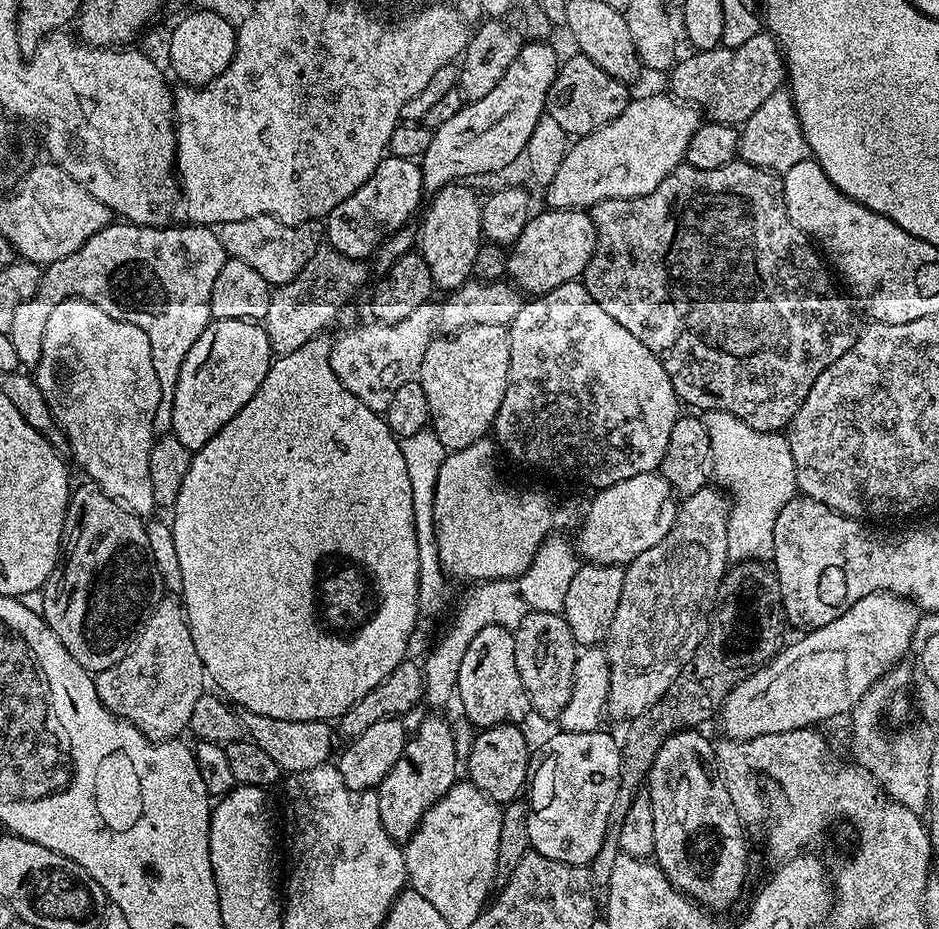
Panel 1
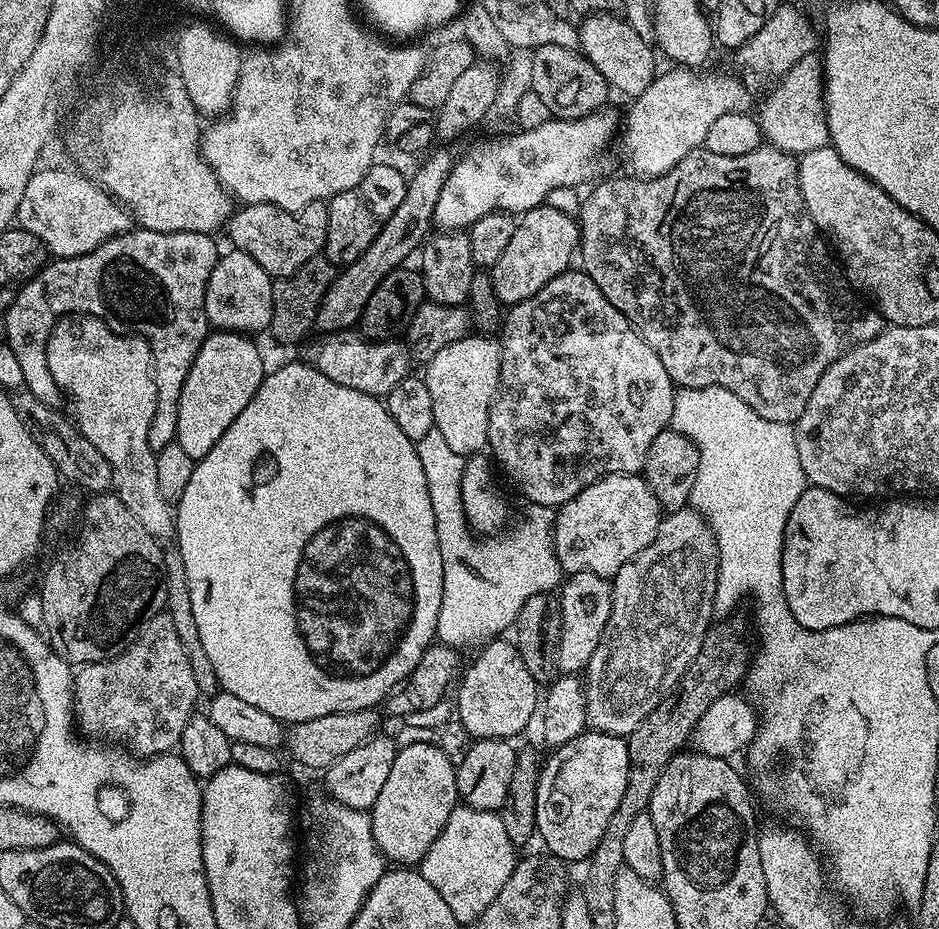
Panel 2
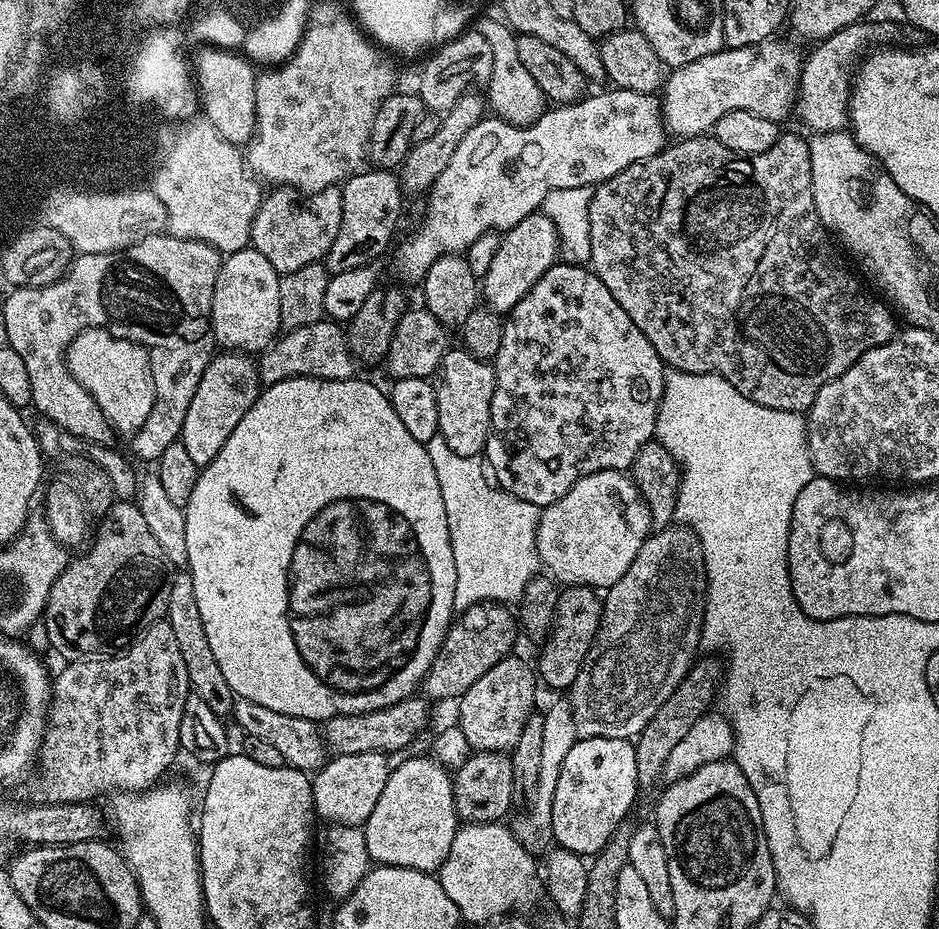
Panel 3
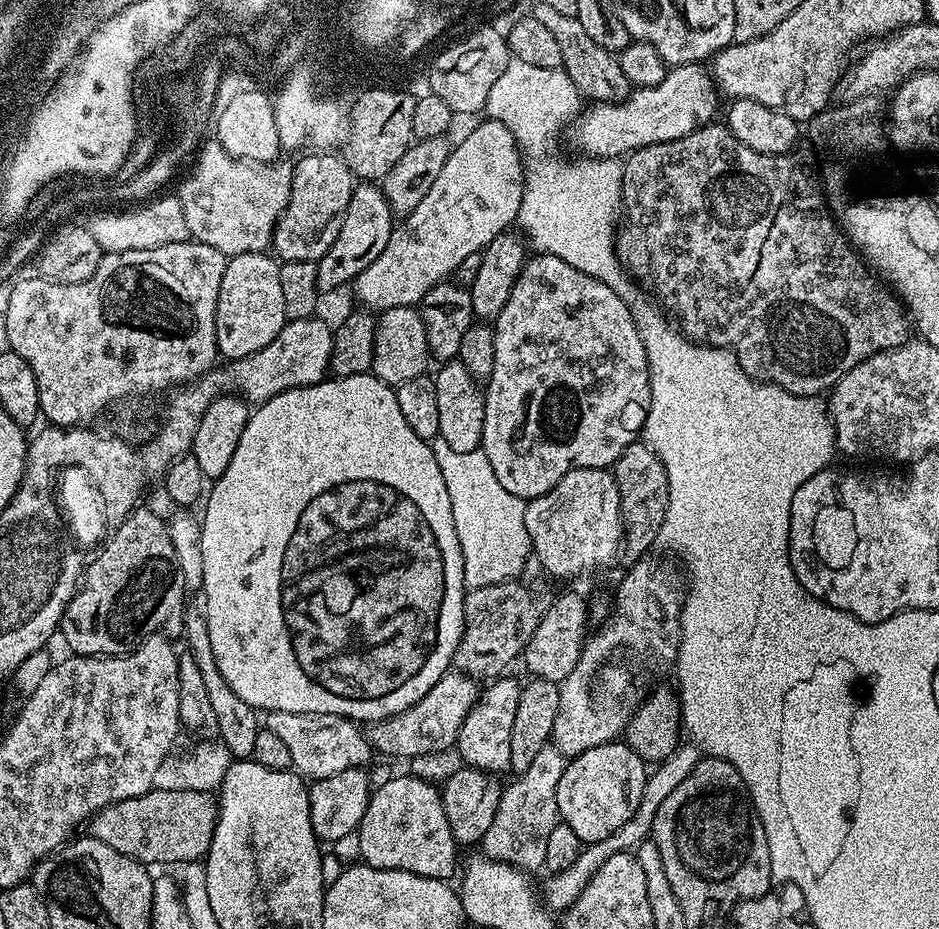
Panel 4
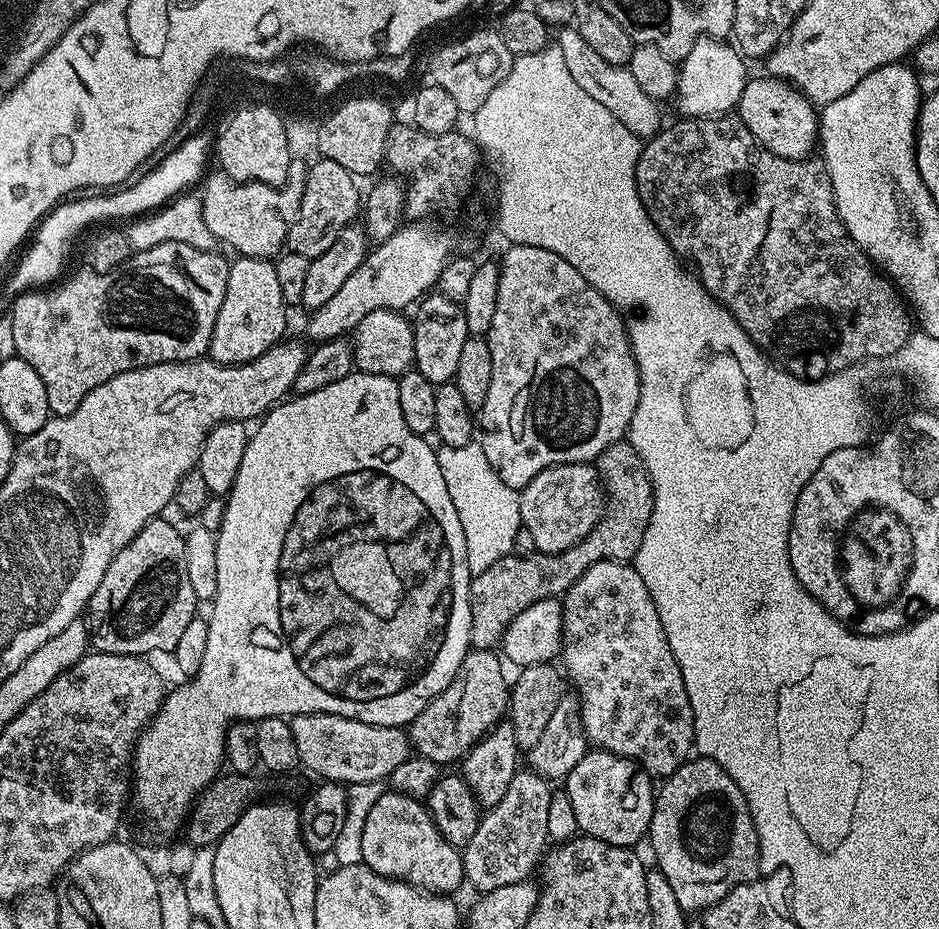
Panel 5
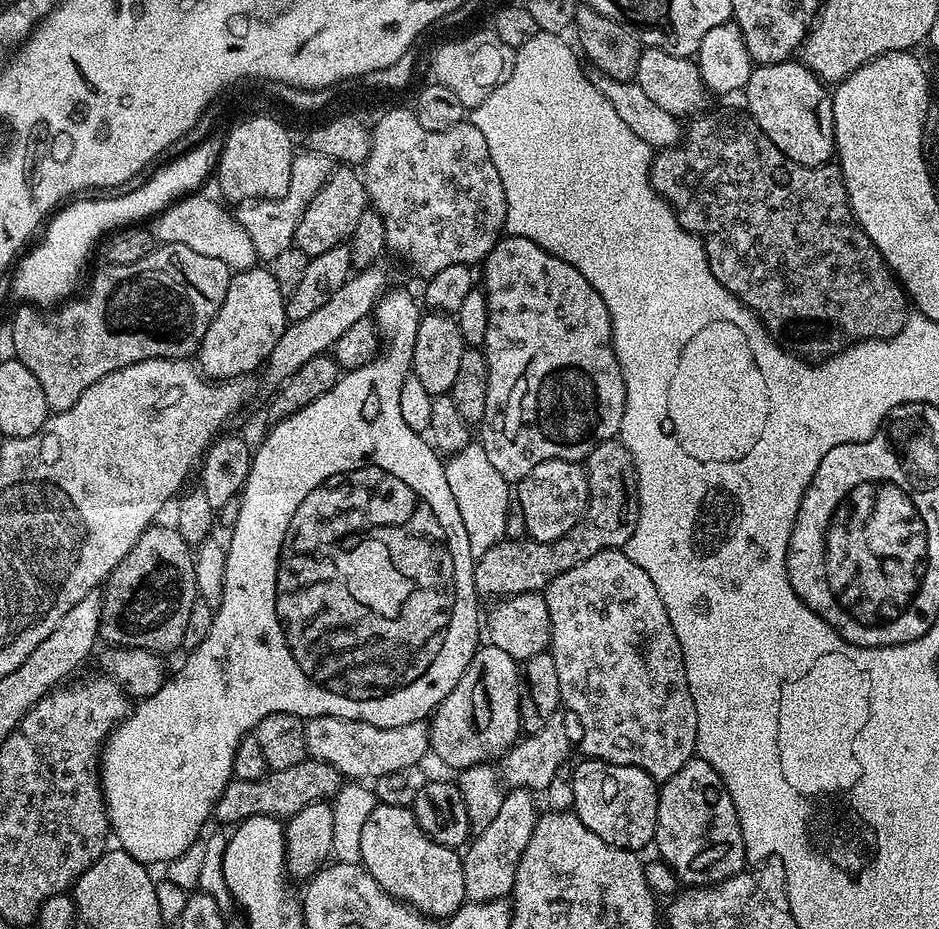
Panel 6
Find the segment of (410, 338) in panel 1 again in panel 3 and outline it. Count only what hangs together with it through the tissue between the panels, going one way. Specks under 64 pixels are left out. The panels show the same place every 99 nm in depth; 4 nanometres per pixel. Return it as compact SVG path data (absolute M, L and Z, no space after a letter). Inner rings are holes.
M325 318L310 326L285 331L271 346L258 356L261 385L282 382L295 376L309 376L319 380L350 380L357 375L357 361L348 349L345 329L335 319Z

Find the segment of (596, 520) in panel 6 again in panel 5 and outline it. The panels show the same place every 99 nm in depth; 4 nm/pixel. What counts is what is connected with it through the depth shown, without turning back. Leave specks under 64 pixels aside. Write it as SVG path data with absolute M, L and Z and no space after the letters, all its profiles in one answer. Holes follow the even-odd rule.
M627 439L606 446L606 450L602 450L602 454L596 457L594 467L600 476L600 483L606 499L600 521L592 527L590 534L586 534L586 538L582 538L577 544L561 552L532 550L529 551L529 556L519 556L519 554L504 556L498 562L494 562L494 566L490 566L490 570L482 570L473 575L470 586L472 602L471 647L473 649L495 649L499 645L500 639L504 637L508 623L518 614L522 614L522 610L526 610L526 606L551 596L563 597L572 583L582 574L586 574L586 570L590 570L590 566L594 566L594 562L602 562L603 560L635 561L638 546L642 546L642 534L646 534L646 526L650 526L650 514L652 513L650 474L642 462L642 458L638 458L638 450L634 450L634 446L629 444Z

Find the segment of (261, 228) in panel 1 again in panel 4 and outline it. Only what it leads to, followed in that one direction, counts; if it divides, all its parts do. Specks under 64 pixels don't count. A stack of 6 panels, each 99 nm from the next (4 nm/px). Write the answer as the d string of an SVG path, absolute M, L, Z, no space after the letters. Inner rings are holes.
M328 150L313 152L316 152L313 156L295 161L290 202L272 232L271 247L276 248L275 255L281 261L317 261L324 257L326 250L334 246L334 238L342 230L342 218L346 218L346 206L350 206L354 177L346 162L339 155L331 156Z

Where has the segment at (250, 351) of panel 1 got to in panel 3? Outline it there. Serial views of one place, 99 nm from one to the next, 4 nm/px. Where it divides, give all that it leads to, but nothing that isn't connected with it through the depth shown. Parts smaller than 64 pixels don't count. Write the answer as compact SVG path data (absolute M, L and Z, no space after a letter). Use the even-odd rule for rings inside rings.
M231 350L213 355L202 374L202 382L198 382L198 390L194 390L194 398L190 398L190 410L186 410L186 422L182 422L180 431L179 443L186 446L196 465L209 464L218 450L226 446L226 438L234 434L234 426L242 422L242 414L254 406L261 391L260 370L251 355Z

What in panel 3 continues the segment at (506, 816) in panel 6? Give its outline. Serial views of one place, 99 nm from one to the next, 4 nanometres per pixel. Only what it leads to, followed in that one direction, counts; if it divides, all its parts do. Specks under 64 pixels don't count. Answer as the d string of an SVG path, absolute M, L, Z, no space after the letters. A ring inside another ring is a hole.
M560 698L560 700L554 701L548 709L543 709L542 715L544 718L542 722L542 762L538 769L538 786L527 801L528 809L520 813L517 811L511 817L513 820L510 822L510 829L514 838L527 852L533 854L547 853L553 843L552 799L554 798L554 786L558 786L558 774L562 770L562 761L566 759L566 754L570 754L570 746L574 746L578 739L574 730L572 706L567 699Z

